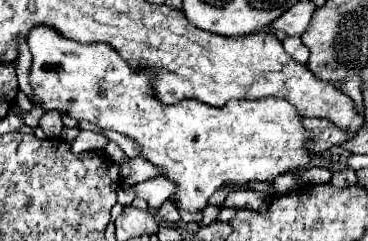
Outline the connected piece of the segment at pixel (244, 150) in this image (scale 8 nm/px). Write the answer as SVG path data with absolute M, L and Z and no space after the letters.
M47 26L33 28L27 44L33 56L29 72L33 106L41 106L45 112L57 110L69 118L87 120L101 130L115 130L135 140L139 156L157 166L163 172L161 176L175 184L173 202L187 212L201 212L209 206L209 196L225 184L273 180L277 174L305 166L313 158L313 154L303 148L309 132L301 126L301 116L281 98L231 100L223 108L213 108L199 100L181 100L179 104L165 106L151 92L151 76L145 70L131 70L109 44L77 44Z

